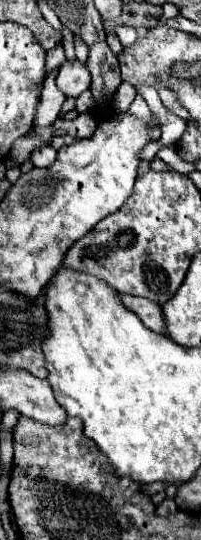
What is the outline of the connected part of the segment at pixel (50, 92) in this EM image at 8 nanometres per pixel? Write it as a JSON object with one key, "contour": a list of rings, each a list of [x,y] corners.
{"contour":[[[50,71],[44,81],[42,97],[37,107],[35,127],[48,127],[58,117],[62,105],[66,100],[65,95],[56,86],[56,76],[58,71]]]}

